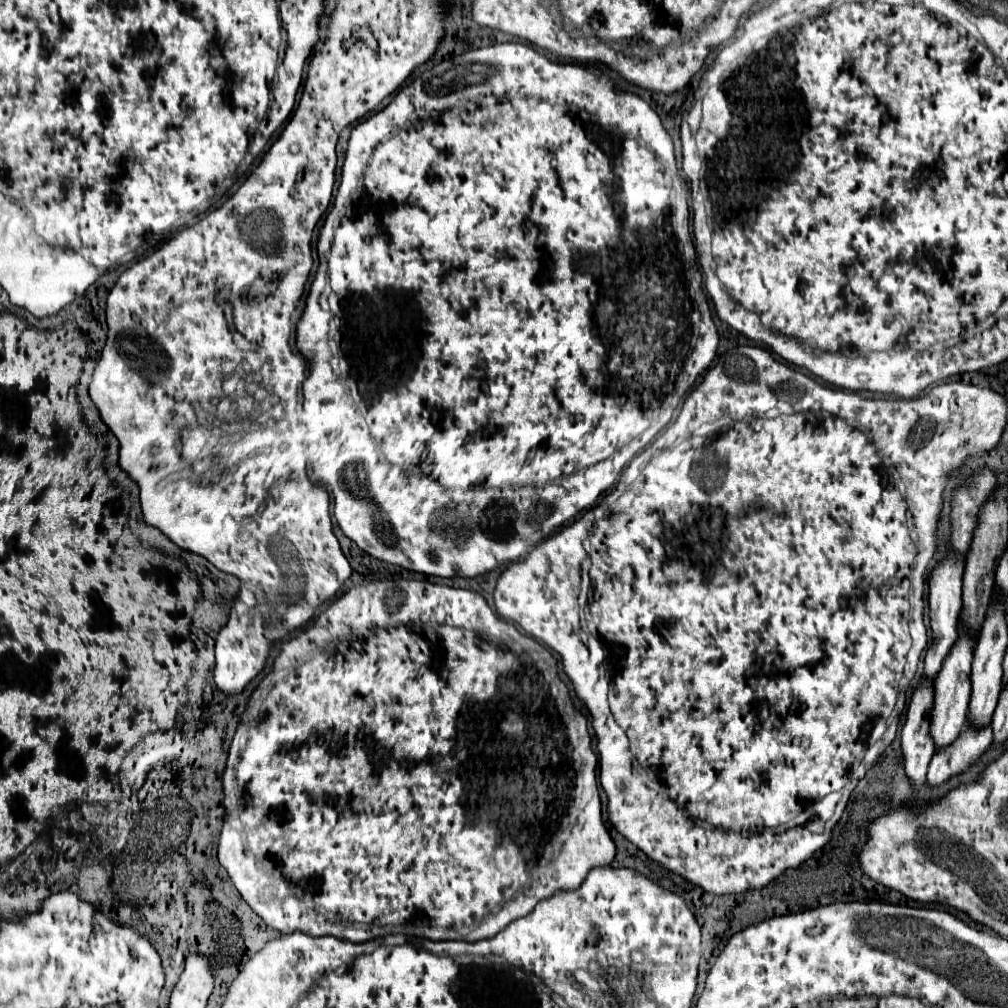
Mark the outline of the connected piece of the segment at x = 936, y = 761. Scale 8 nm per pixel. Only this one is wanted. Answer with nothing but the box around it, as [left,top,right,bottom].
[928,726,992,786]

